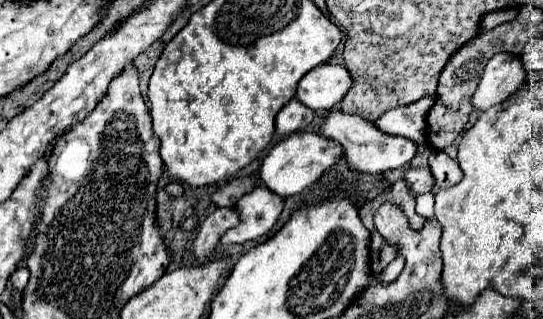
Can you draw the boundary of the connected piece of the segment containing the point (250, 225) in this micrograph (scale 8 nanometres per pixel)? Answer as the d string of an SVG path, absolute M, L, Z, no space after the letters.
M255 187L251 193L243 195L237 203L235 203L235 213L239 215L239 223L229 229L223 237L221 237L221 245L229 245L229 243L237 243L237 241L251 241L257 239L265 233L269 233L269 229L275 225L279 213L283 211L283 199L275 193L271 193L267 187Z

